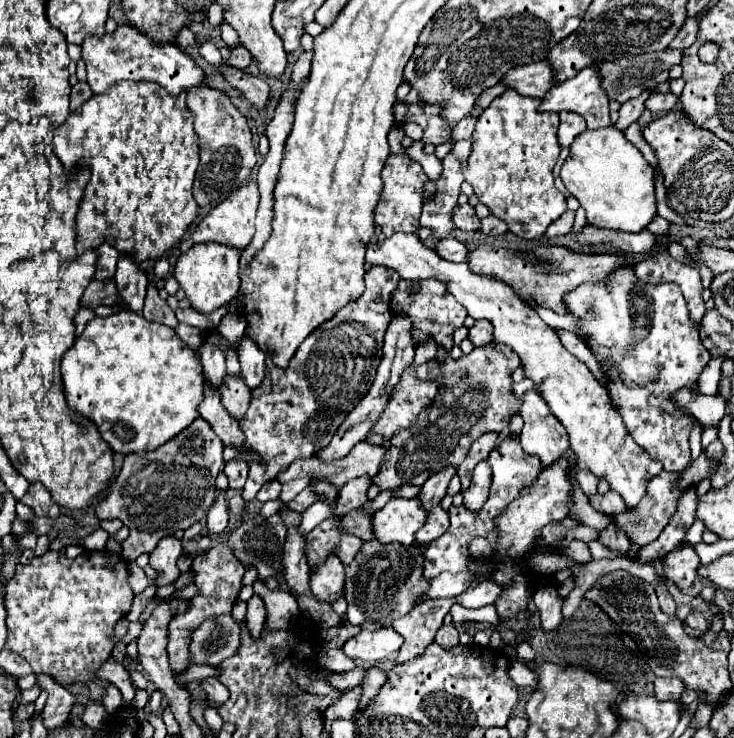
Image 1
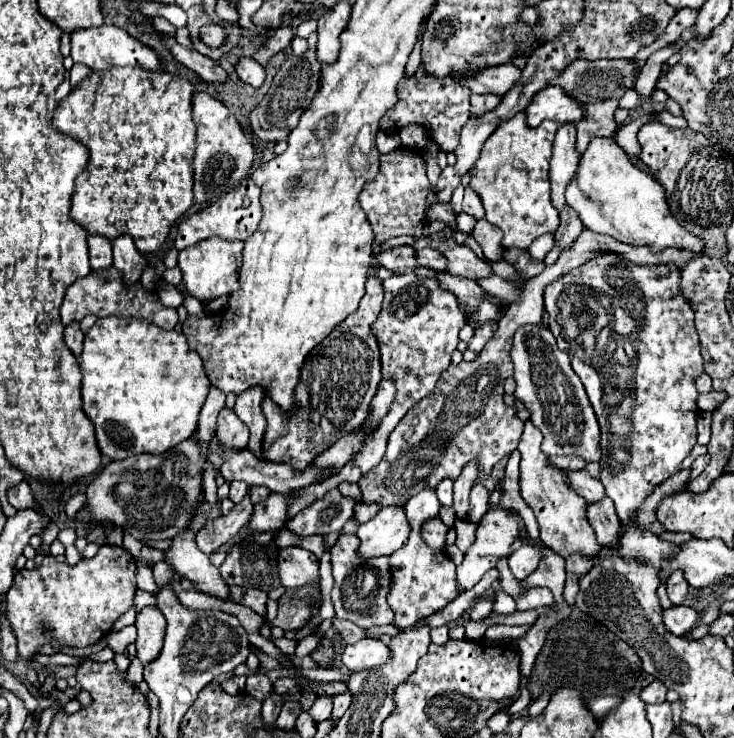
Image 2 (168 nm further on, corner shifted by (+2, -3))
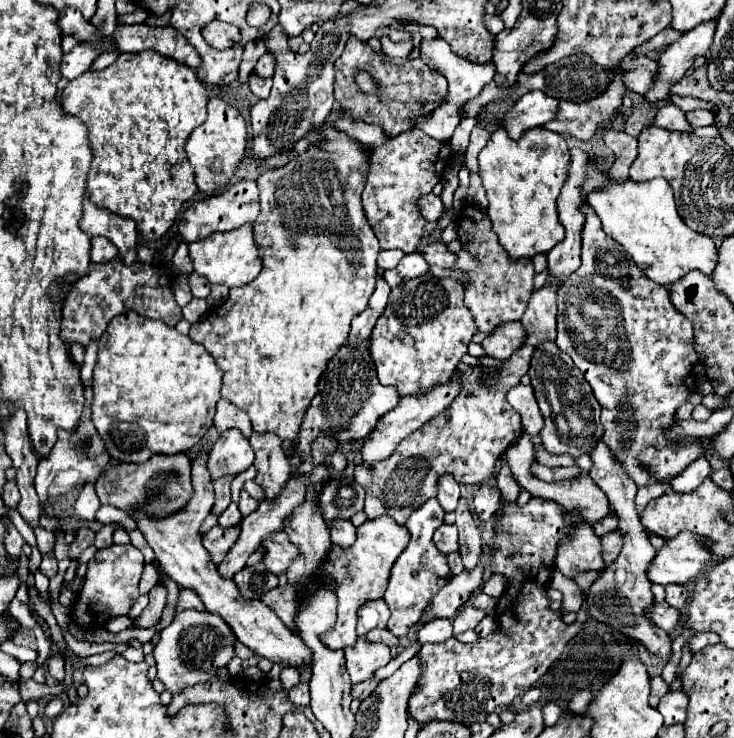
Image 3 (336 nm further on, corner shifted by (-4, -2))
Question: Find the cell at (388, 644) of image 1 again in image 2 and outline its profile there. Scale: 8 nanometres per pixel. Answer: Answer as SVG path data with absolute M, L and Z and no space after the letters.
M362 639L354 645L346 645L342 653L342 665L350 671L374 669L384 665L390 659L390 647L384 645L380 639Z

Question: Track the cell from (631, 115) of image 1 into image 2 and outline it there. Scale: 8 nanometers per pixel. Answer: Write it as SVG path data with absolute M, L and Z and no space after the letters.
M676 43L672 45L666 45L662 51L658 49L656 53L652 53L650 59L646 59L640 75L638 75L638 81L636 81L636 93L640 95L640 103L652 99L652 93L656 91L656 81L658 81L658 73L662 69L662 63L666 63L674 53L676 53Z

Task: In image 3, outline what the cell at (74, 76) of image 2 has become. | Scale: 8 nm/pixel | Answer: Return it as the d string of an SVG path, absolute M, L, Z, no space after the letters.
M104 52L100 58L96 58L96 62L92 64L92 70L104 70L108 68L116 58L118 58L120 52Z

